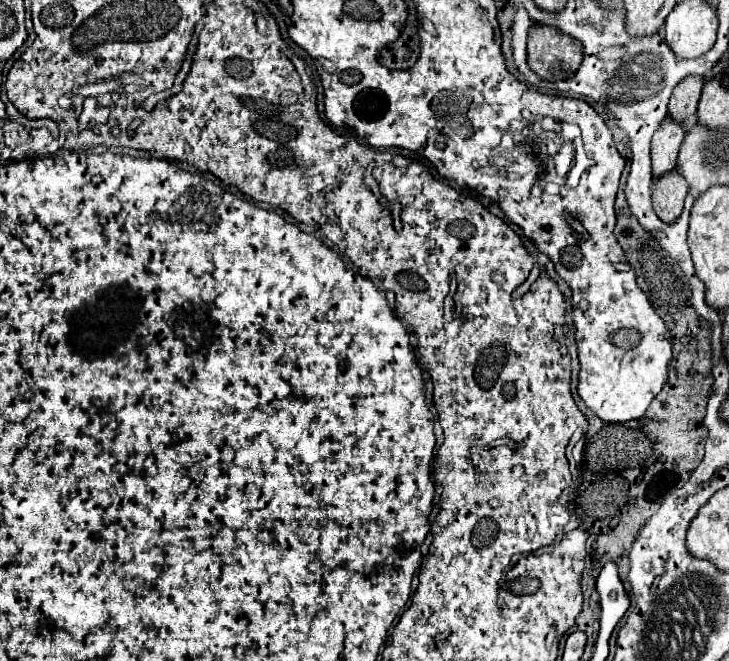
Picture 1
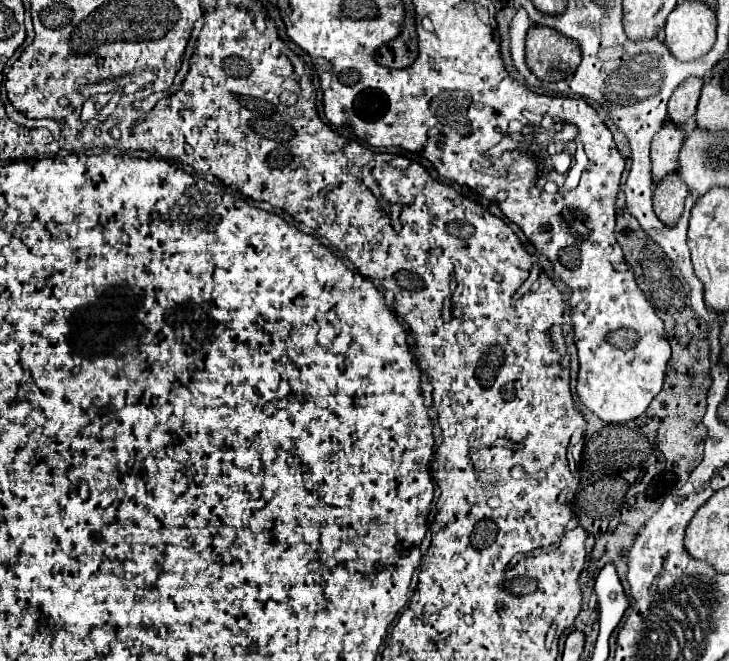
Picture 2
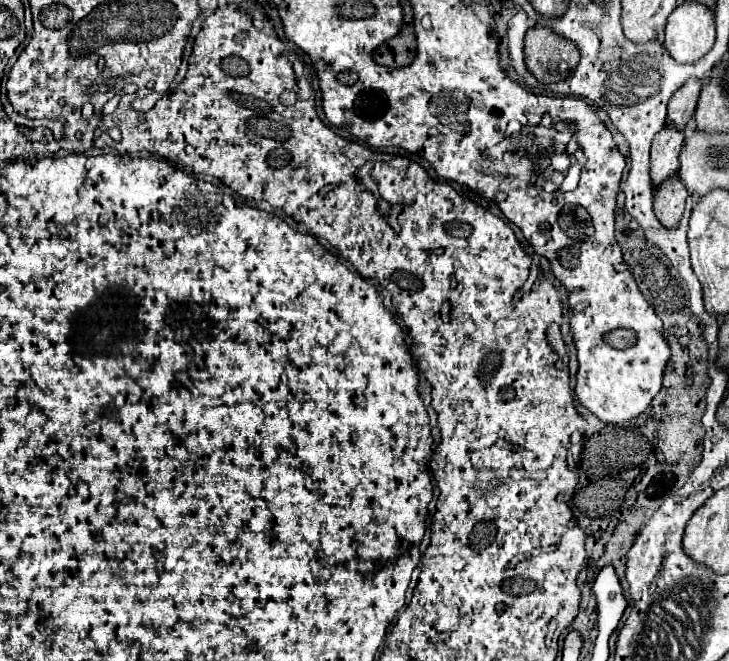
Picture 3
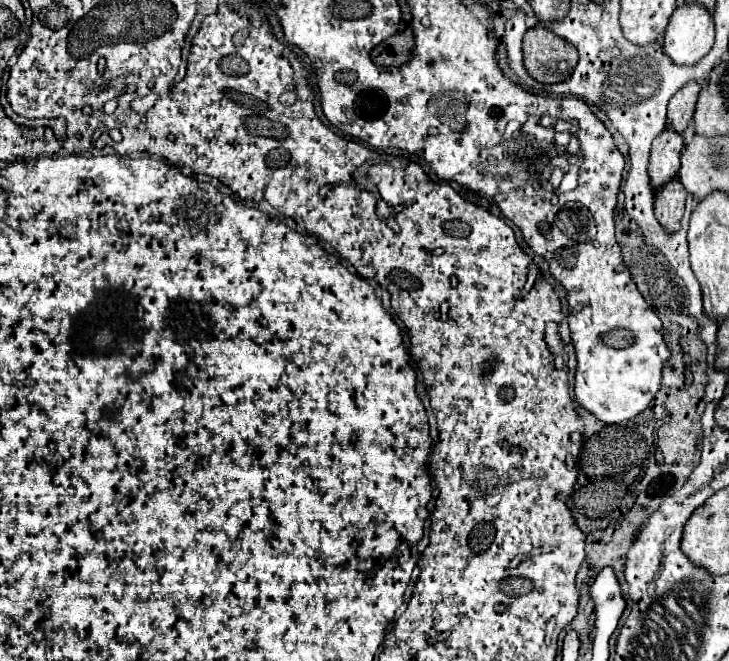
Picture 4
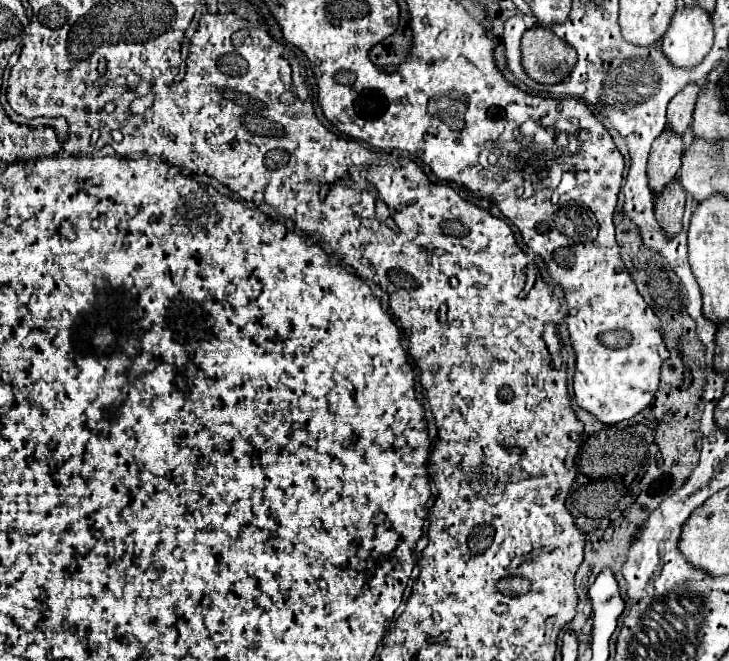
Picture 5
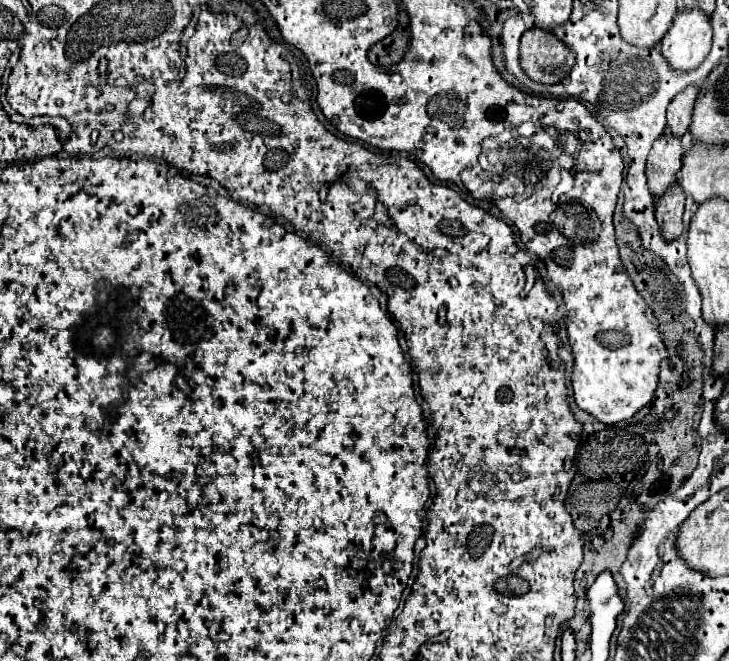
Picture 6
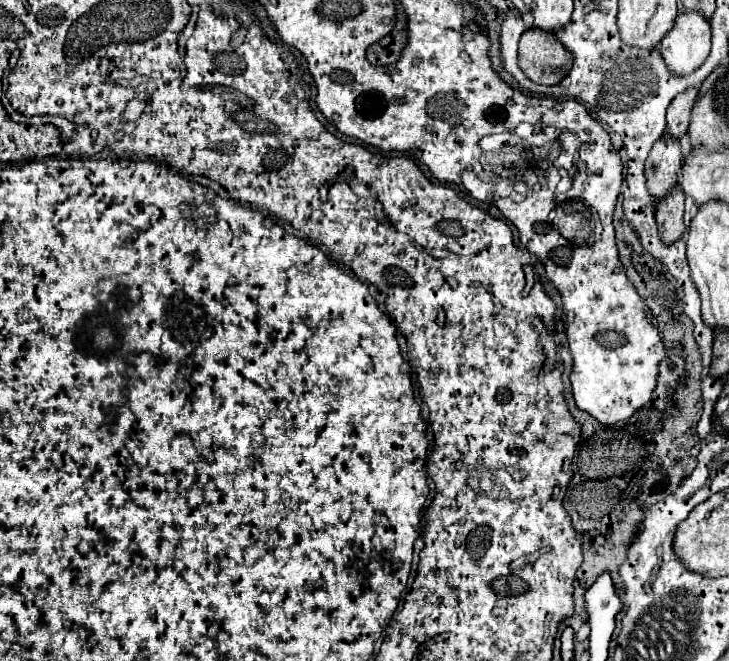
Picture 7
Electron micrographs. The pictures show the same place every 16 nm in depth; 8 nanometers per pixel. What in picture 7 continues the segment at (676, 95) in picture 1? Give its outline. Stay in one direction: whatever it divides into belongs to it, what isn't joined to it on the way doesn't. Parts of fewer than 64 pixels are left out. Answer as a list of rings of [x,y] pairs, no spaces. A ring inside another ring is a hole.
[[[690,88],[690,90],[678,94],[676,100],[672,100],[672,104],[668,106],[668,114],[666,114],[668,130],[666,132],[676,140],[680,140],[686,134],[686,128],[690,124],[690,110],[694,106],[696,94],[698,94],[698,90]]]

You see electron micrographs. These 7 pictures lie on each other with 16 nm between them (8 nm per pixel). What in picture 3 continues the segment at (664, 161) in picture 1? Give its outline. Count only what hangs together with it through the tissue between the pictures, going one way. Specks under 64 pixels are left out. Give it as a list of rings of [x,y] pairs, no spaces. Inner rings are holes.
[[[666,126],[656,140],[652,140],[652,152],[650,152],[650,178],[652,186],[660,186],[670,176],[678,174],[680,168],[680,150],[684,146],[684,134],[674,130],[672,126]]]

